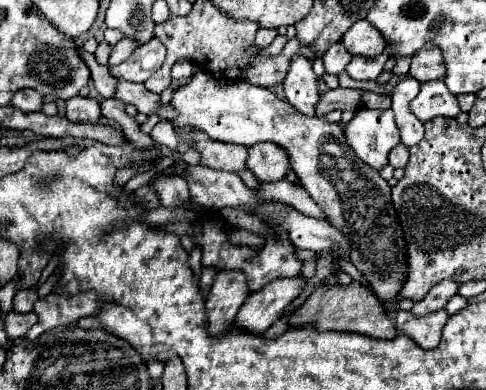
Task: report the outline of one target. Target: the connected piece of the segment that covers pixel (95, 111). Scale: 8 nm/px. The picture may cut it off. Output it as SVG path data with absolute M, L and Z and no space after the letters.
M75 96L71 100L67 100L65 106L65 118L71 122L89 122L95 124L101 116L101 104L93 98L81 98Z

